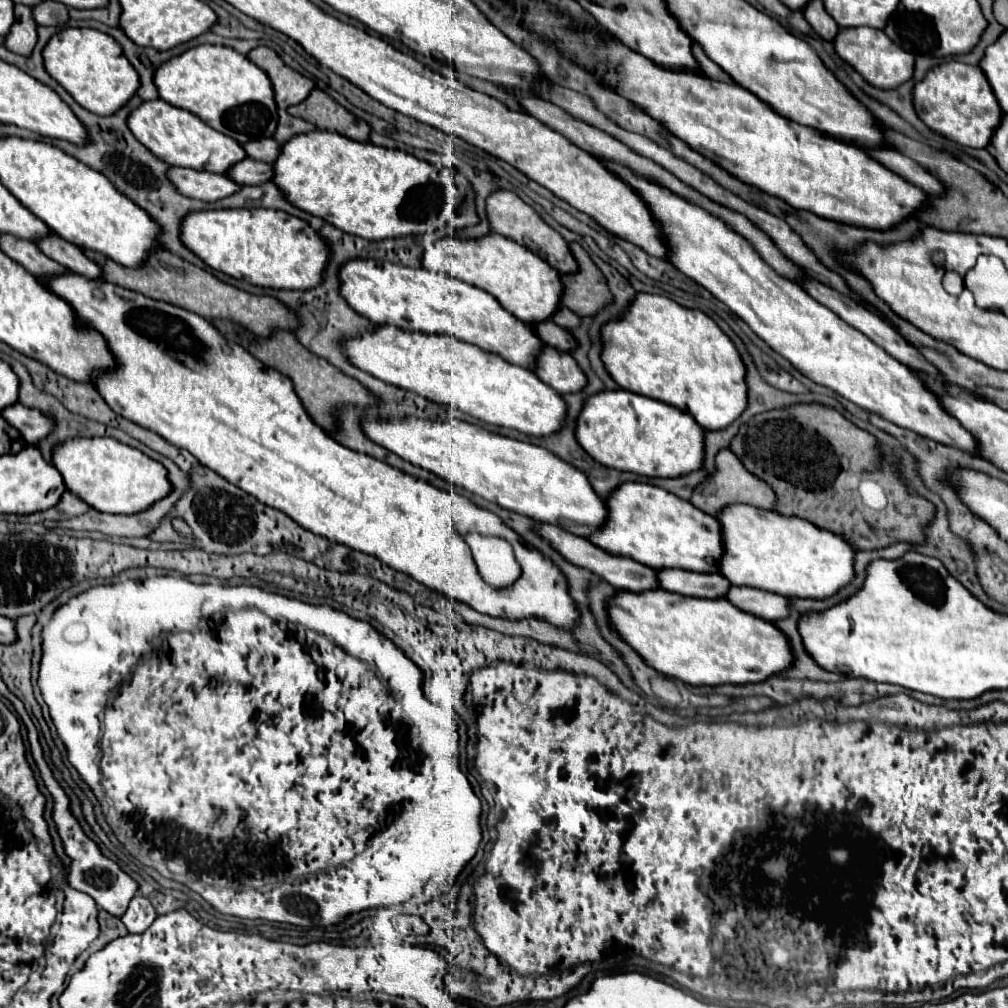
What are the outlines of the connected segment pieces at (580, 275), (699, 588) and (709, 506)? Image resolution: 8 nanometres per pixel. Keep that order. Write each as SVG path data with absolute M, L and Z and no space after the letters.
M570 243L570 249L580 269L572 275L562 275L562 281L566 287L562 305L566 305L568 309L572 309L574 313L582 317L596 315L600 309L610 305L614 297L608 289L606 277L596 267L596 263L590 259L590 255L578 243Z
M666 569L662 573L662 589L682 593L688 597L724 599L730 581L722 573L694 573L684 569Z
M722 449L722 453L718 453L718 457L716 457L716 463L718 463L718 473L708 477L702 485L698 485L696 493L690 499L698 509L702 509L710 515L720 515L720 511L724 507L734 505L734 503L746 503L746 505L754 505L760 509L774 509L776 507L774 489L766 481L752 475L730 449Z

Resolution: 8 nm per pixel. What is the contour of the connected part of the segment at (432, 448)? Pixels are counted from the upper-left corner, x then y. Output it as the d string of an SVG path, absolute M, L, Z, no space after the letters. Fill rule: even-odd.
M416 417L394 421L364 419L362 427L374 443L402 459L534 521L558 525L584 539L608 521L606 501L592 489L586 473L562 461L546 447L510 439L456 419L440 423Z

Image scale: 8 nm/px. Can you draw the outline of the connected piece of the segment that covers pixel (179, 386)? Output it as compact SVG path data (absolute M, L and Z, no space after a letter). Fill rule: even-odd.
M76 273L54 277L54 281L48 281L48 287L74 307L82 323L98 329L116 355L118 367L108 373L100 373L98 379L94 379L94 387L118 415L158 433L172 445L190 451L198 461L202 461L202 465L214 469L240 489L246 489L246 493L258 497L258 501L274 509L282 509L304 529L310 529L312 533L334 543L342 543L354 551L372 555L384 565L394 567L394 571L414 577L428 589L438 591L452 601L466 603L474 611L490 617L540 617L554 627L576 629L580 611L568 593L566 577L560 575L560 569L548 557L544 557L538 549L532 549L498 515L476 507L464 495L440 491L422 479L406 475L374 457L366 457L364 453L340 445L312 421L286 375L266 367L242 345L228 341L204 317L166 301L144 297L142 293L118 287L114 283L92 281ZM94 291L102 291L104 297L94 297ZM470 531L506 537L512 543L514 555L522 565L522 577L510 589L498 591L482 585L474 559L470 557L470 549L464 541L464 535Z

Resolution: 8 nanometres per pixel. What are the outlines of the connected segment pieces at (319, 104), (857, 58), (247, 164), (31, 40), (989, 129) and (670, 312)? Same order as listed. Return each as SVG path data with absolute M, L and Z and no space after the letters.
M314 89L306 97L306 101L288 107L288 113L304 121L310 121L318 129L336 131L356 141L368 141L370 135L370 125L364 119L356 119L322 89Z
M848 27L840 29L836 41L836 53L848 61L868 83L880 89L896 89L914 75L914 55L904 51L900 45L890 41L884 31L872 27Z
M248 157L240 161L236 167L232 167L228 175L234 177L234 181L242 181L242 185L260 185L274 177L274 167L264 161L256 161Z
M16 5L16 23L12 25L10 33L6 35L6 49L30 55L32 49L38 43L38 25L32 17L32 7L28 5Z
M948 61L928 71L914 87L914 107L932 131L958 141L962 147L986 147L1002 119L1002 109L982 69L960 61Z
M638 293L622 319L604 325L602 341L602 361L622 389L674 405L690 413L708 431L732 425L748 407L746 365L736 345L706 313L698 309L686 309L664 295Z

